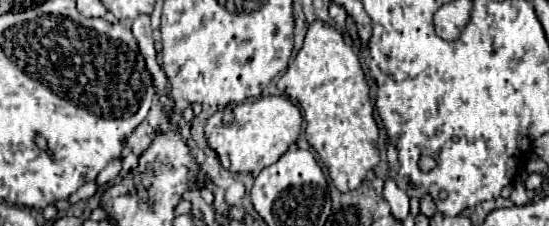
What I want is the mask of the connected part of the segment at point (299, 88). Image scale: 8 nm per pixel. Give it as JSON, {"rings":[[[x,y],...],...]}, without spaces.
{"rings":[[[315,20],[305,34],[303,48],[289,64],[287,72],[279,76],[277,88],[303,110],[307,122],[305,138],[327,166],[333,184],[341,192],[359,188],[367,172],[379,162],[379,130],[359,58],[351,46],[345,44],[343,36],[331,24]]]}

